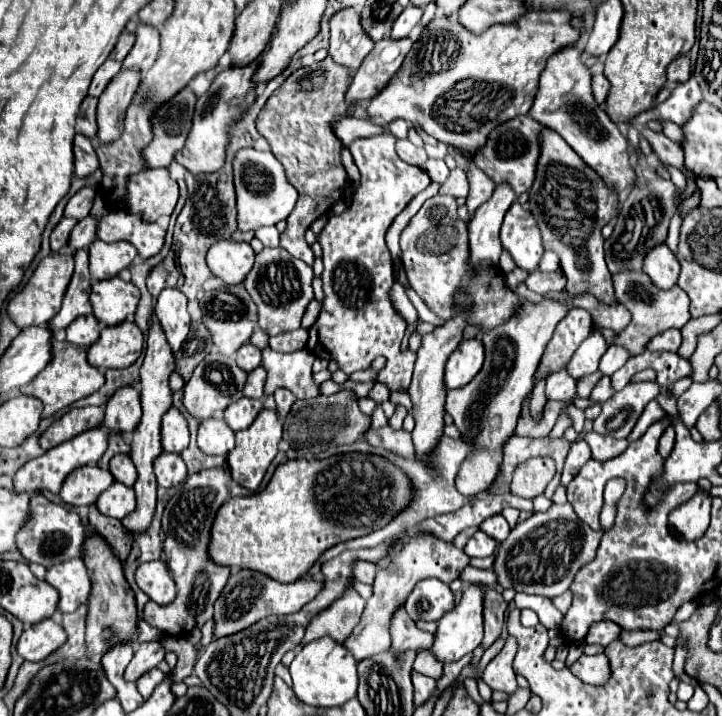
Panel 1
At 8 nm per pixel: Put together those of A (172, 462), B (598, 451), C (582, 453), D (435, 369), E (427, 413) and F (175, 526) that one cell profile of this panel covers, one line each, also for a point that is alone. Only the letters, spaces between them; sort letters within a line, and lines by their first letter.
A
B
C
D E
F

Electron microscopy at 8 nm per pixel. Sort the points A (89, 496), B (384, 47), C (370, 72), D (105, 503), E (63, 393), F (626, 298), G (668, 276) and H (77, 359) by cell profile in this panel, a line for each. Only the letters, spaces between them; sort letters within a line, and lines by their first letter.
A
B C
D
E H
F
G

